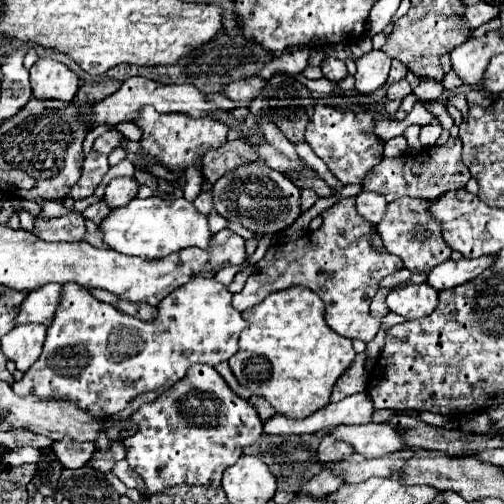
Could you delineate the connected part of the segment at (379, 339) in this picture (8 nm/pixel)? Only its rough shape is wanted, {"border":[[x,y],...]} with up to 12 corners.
{"border":[[386,329],[366,345],[368,357],[378,357],[384,347]]}

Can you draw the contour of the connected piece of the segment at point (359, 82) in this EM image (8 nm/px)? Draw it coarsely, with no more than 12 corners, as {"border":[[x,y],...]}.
{"border":[[370,51],[356,59],[356,91],[370,95],[386,83],[390,57]]}

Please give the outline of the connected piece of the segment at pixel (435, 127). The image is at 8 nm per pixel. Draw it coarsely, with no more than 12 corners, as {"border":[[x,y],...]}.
{"border":[[430,123],[420,131],[420,143],[432,147],[442,133],[440,123]]}

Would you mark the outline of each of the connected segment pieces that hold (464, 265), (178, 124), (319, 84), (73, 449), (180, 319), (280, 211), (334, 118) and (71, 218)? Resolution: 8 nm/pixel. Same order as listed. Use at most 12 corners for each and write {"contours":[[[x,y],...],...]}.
{"contours":[[[496,255],[448,259],[428,275],[434,289],[452,289],[488,269]],[[142,109],[138,159],[176,177],[188,201],[204,183],[196,165],[226,145],[228,127],[210,115]],[[301,73],[292,75],[310,91],[334,93],[335,83],[321,78],[309,80]],[[56,441],[52,451],[66,469],[84,467],[94,443]],[[194,277],[144,323],[62,285],[20,397],[110,417],[238,351],[232,293]],[[256,163],[214,183],[214,209],[258,237],[300,215],[300,189]],[[324,103],[306,143],[343,185],[382,161],[370,113]],[[78,211],[58,219],[36,219],[44,241],[80,241],[86,219]]]}

